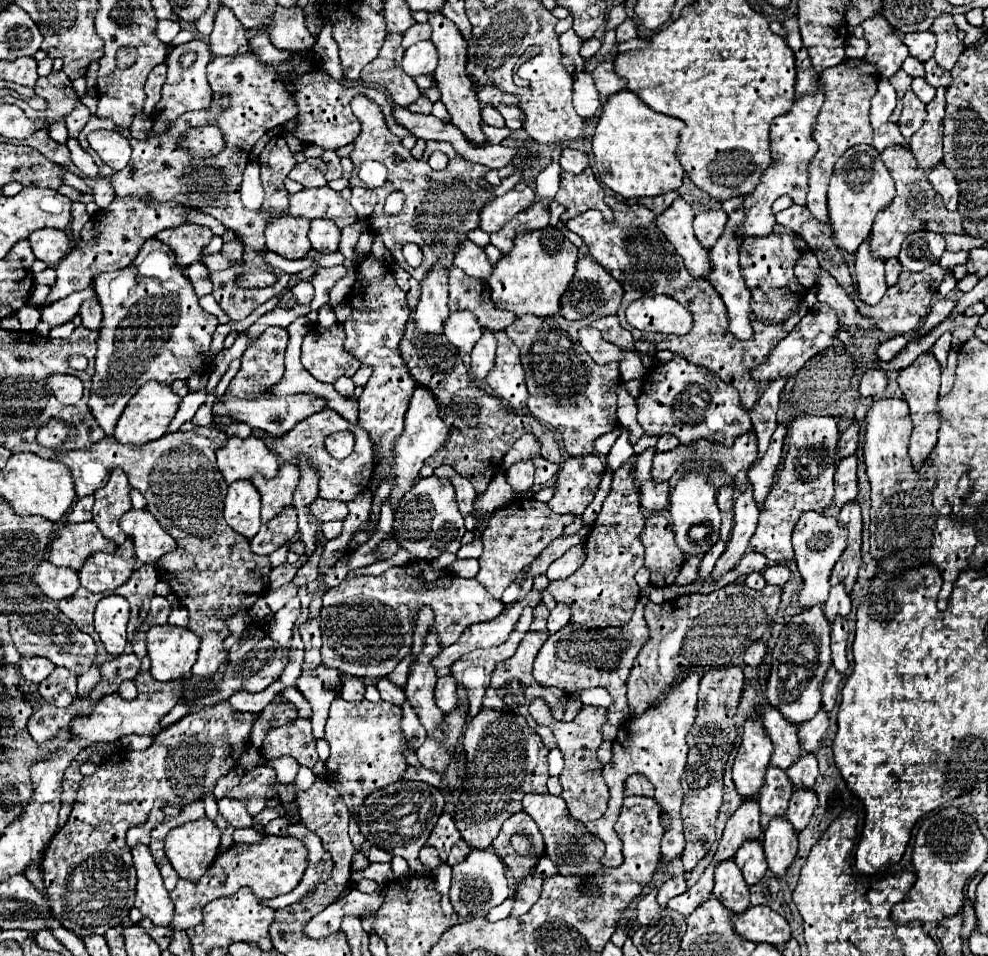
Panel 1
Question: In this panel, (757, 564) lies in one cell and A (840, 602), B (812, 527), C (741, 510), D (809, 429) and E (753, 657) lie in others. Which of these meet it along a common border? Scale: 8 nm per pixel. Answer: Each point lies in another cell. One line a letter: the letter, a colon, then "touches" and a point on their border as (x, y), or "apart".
A: apart
B: apart
C: touches (734, 566)
D: touches (761, 553)
E: apart

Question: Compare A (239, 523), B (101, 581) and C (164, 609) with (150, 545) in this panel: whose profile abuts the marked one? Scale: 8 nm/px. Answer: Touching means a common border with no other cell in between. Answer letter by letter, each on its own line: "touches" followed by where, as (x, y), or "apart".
A: apart
B: touches (133, 548)
C: apart

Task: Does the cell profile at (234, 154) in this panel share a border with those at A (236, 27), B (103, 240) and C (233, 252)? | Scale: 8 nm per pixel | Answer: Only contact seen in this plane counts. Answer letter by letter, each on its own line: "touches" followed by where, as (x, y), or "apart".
A: touches (231, 56)
B: touches (153, 200)
C: touches (243, 247)

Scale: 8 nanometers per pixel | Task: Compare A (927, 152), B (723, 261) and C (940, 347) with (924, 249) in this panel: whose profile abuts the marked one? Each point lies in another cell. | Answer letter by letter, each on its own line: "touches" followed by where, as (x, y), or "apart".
A: apart
B: apart
C: apart

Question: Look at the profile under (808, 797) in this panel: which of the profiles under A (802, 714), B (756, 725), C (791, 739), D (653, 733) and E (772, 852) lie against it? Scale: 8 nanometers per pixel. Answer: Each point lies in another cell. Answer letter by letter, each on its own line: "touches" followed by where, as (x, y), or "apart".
A: apart
B: apart
C: apart
D: apart
E: touches (790, 823)

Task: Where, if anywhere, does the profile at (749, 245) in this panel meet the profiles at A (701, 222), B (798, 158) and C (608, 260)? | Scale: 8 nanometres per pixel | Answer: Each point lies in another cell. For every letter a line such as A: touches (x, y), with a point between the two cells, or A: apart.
A: apart
B: touches (760, 236)
C: touches (780, 322)

